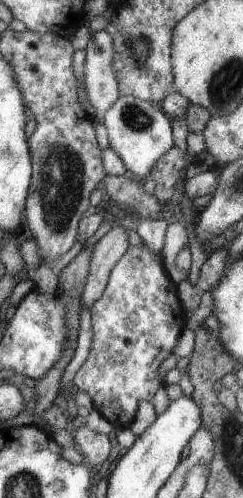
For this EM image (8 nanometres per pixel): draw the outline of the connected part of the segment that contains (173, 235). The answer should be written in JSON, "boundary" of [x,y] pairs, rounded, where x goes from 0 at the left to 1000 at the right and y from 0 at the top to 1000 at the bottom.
{"boundary":[[[695,438],[663,514],[691,554],[724,570],[774,558],[774,552],[757,552],[757,548],[724,540],[716,530],[733,504],[741,504],[761,490],[770,490],[770,466],[761,456]]]}

